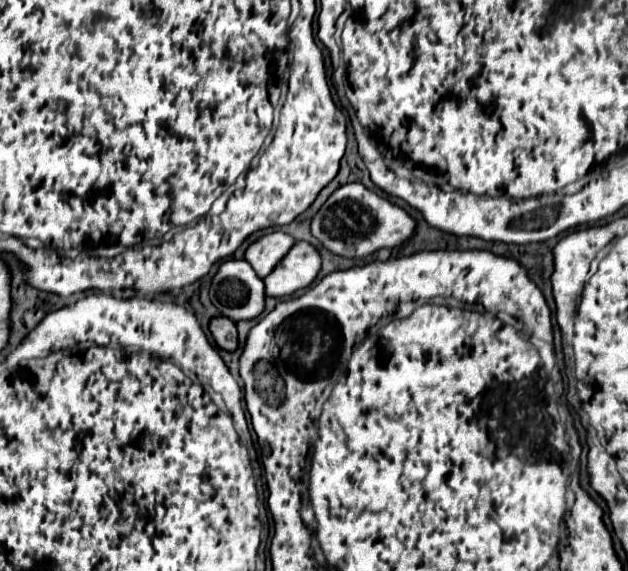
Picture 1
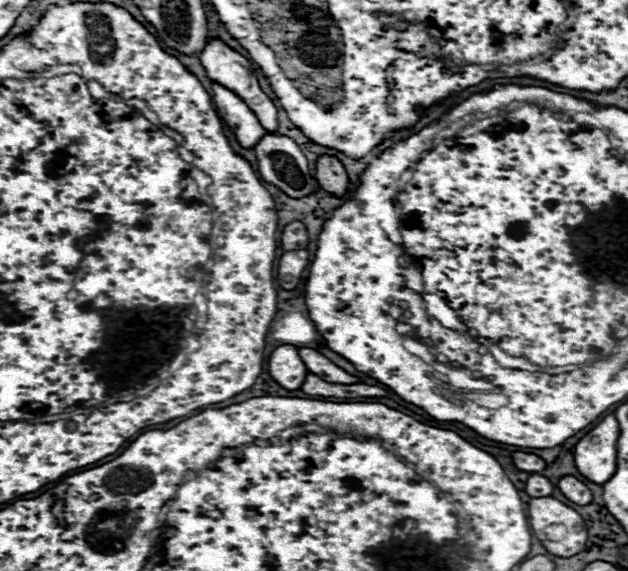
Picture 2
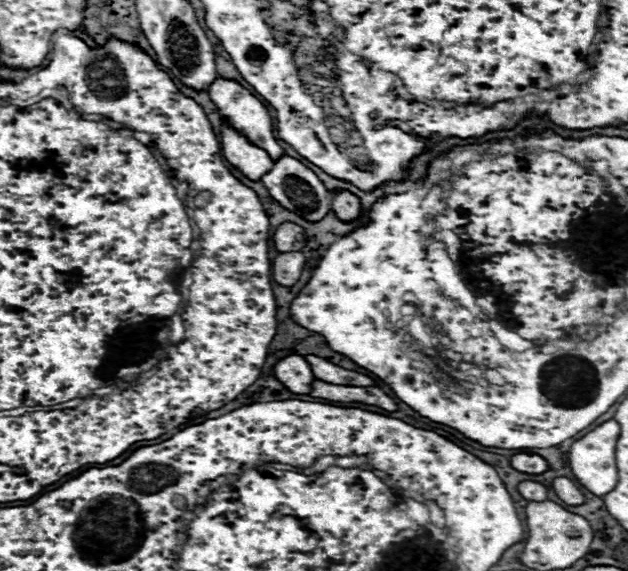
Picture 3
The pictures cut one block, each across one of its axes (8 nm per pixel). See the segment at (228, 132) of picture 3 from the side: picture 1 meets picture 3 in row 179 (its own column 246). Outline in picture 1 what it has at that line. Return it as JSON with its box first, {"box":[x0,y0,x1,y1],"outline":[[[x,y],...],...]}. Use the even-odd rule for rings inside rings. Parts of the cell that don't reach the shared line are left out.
{"box":[244,232,296,278],"outline":[[[270,232],[246,248],[244,260],[254,268],[254,272],[260,278],[264,278],[276,266],[276,262],[280,262],[284,252],[288,252],[288,248],[292,248],[294,242],[296,240],[290,234]]]}

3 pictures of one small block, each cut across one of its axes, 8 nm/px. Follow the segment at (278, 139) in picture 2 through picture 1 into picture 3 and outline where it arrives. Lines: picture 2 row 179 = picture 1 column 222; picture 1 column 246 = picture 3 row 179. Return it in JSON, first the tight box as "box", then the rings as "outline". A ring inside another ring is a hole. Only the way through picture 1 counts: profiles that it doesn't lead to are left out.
{"box":[262,156,332,222],"outline":[[[282,156],[278,162],[274,162],[274,168],[264,174],[262,184],[268,188],[270,196],[286,210],[290,212],[300,212],[302,218],[306,218],[308,222],[320,222],[332,208],[332,196],[330,192],[324,188],[324,184],[320,182],[320,178],[306,168],[304,164],[300,164],[296,158],[290,156]]]}

